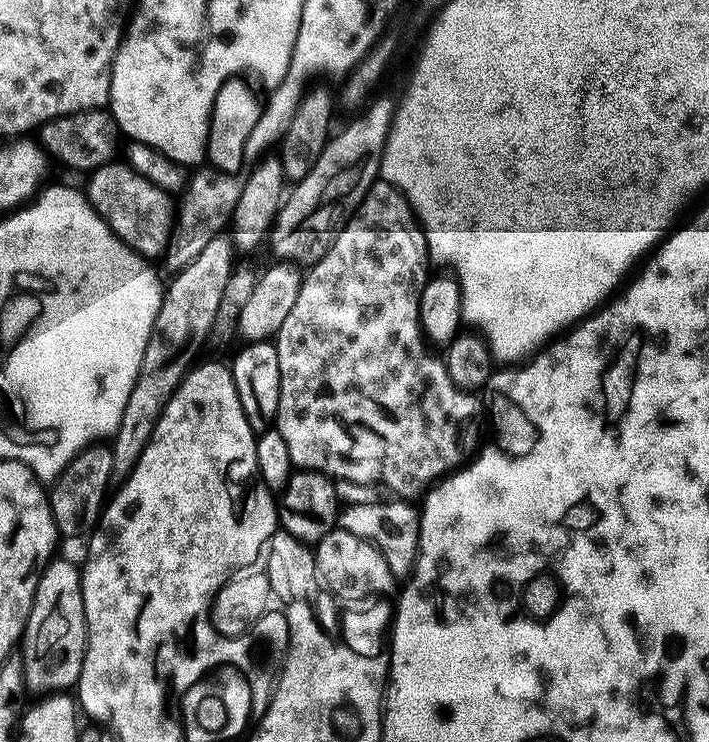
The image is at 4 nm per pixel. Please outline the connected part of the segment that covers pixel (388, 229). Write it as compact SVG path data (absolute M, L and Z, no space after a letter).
M383 178L376 179L364 201L357 206L356 213L337 234L336 241L330 246L328 253L307 269L300 282L298 302L294 302L286 322L282 322L274 337L280 371L280 393L274 427L282 434L286 447L290 449L290 458L297 469L322 472L336 480L349 480L359 484L384 484L397 497L413 498L412 496L416 495L419 497L429 485L446 476L461 463L460 431L464 428L464 420L472 416L471 410L464 408L469 393L454 383L443 359L431 352L433 349L420 325L420 292L429 275L428 243L416 213L408 205L408 199L400 193L399 188L386 183Z

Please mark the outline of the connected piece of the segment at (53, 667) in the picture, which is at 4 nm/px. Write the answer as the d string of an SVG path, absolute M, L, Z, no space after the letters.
M72 560L48 561L34 594L28 625L22 637L24 677L36 694L52 694L79 685L84 655L88 649L86 610L82 598L82 572Z

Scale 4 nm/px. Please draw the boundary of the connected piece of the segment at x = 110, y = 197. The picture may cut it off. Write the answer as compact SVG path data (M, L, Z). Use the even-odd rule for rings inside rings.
M109 162L93 168L87 177L86 195L93 210L112 228L113 234L123 244L128 244L145 258L161 257L172 236L174 200L163 188L154 186L143 176L133 172L127 163Z

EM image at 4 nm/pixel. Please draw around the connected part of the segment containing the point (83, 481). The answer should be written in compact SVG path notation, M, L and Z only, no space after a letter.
M93 442L60 471L60 477L50 488L50 503L56 531L61 537L87 537L99 524L100 514L106 507L106 497L109 495L108 483L114 480L113 466L111 447L104 442Z

